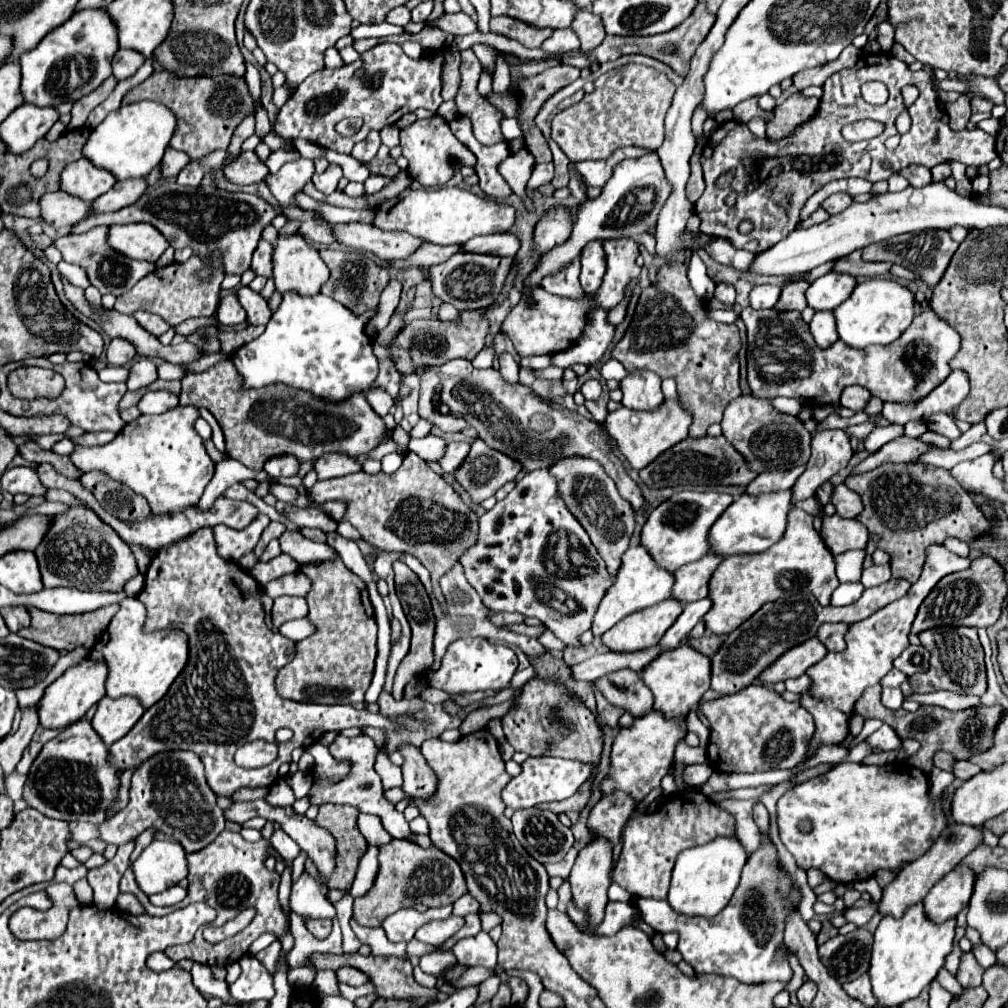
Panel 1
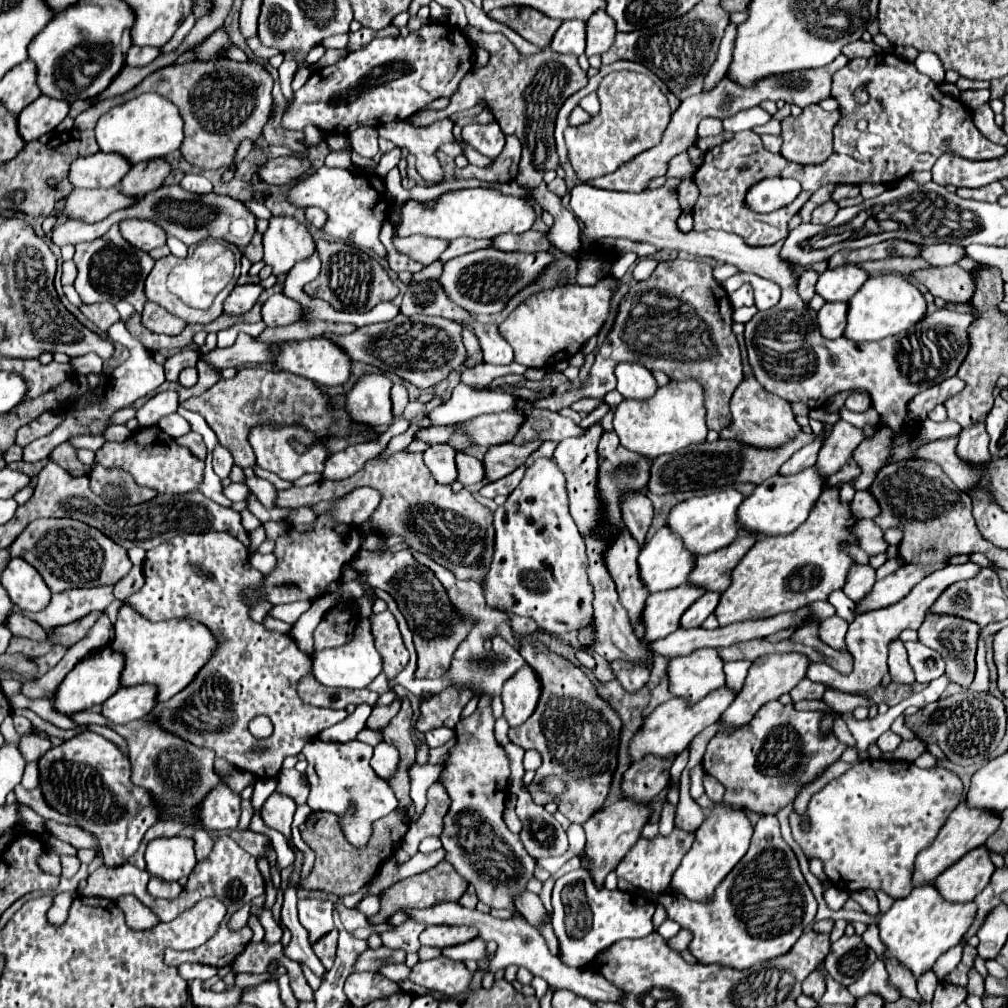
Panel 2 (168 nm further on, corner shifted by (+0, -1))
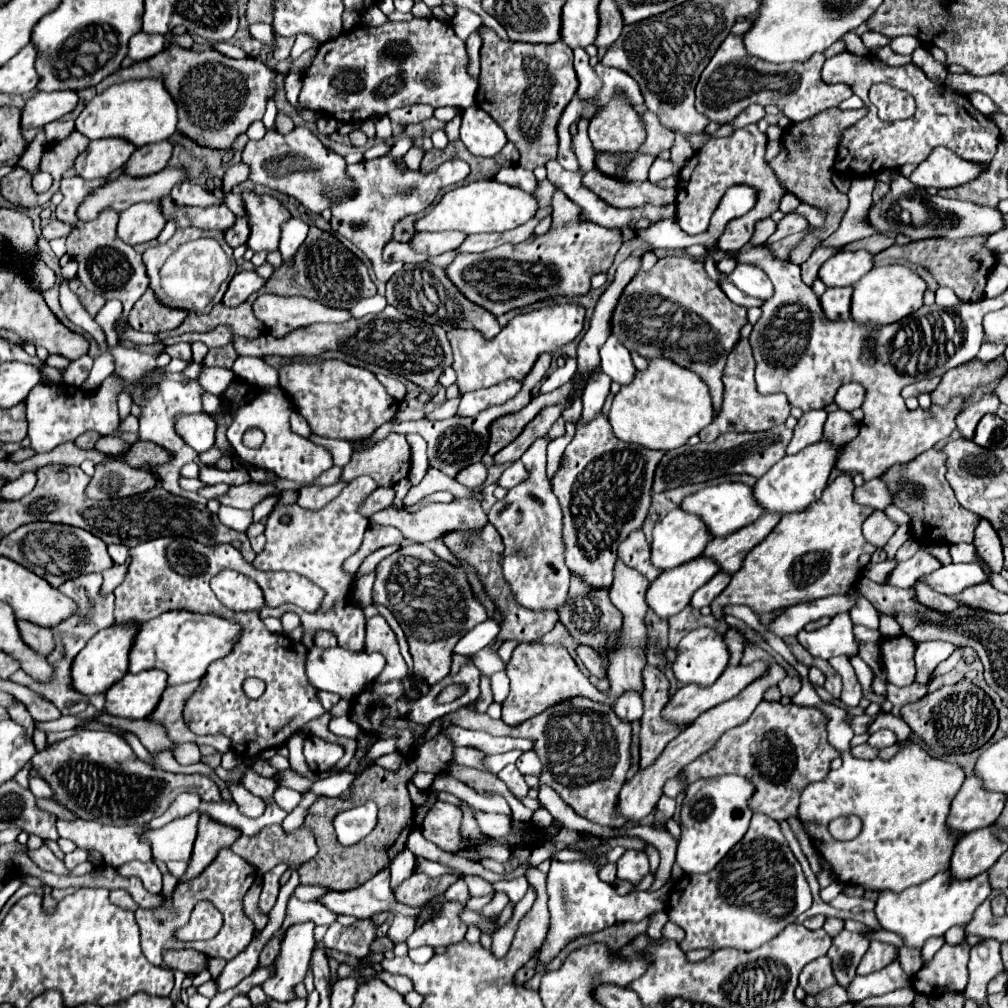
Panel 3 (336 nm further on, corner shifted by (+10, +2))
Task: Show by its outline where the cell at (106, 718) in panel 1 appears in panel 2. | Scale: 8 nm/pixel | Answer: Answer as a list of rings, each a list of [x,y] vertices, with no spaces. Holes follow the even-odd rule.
[[[148,683],[122,687],[102,703],[102,715],[114,725],[126,725],[144,719],[156,705],[156,689]]]

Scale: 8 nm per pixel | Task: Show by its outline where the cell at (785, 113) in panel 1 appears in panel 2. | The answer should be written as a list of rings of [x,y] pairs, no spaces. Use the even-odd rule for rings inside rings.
[[[818,105],[806,107],[798,117],[782,119],[780,153],[796,163],[822,163],[832,155],[832,129],[838,123],[838,111],[824,111]]]

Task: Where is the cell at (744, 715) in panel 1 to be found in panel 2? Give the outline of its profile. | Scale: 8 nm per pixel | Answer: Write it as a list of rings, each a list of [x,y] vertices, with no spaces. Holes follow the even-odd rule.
[[[780,701],[764,703],[754,719],[746,723],[744,727],[722,727],[708,743],[708,749],[702,759],[702,767],[706,775],[716,777],[724,787],[724,803],[730,805],[742,805],[752,811],[758,811],[762,815],[774,815],[778,813],[788,801],[796,797],[802,785],[818,777],[828,765],[840,759],[842,751],[846,749],[844,743],[840,743],[834,735],[822,735],[818,729],[822,711],[796,711],[792,703],[782,705]]]

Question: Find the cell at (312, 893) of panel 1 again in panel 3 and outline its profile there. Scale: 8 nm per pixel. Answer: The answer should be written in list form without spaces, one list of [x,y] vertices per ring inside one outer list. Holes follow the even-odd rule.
[[[312,922],[296,924],[288,928],[282,942],[282,952],[276,958],[276,974],[262,984],[262,990],[270,1000],[290,1002],[296,998],[294,986],[300,984],[310,968],[308,960],[312,958],[312,950],[316,946],[312,936]]]

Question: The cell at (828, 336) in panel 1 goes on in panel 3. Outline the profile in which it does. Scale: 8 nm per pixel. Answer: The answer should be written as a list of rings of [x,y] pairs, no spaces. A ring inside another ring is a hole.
[[[852,286],[828,288],[820,296],[824,314],[830,320],[848,320],[850,318],[850,300],[852,300]]]

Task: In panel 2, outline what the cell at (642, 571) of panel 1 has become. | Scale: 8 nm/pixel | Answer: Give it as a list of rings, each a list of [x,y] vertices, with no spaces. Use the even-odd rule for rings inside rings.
[[[660,529],[638,555],[638,571],[648,593],[680,587],[694,567],[694,557],[668,529]]]

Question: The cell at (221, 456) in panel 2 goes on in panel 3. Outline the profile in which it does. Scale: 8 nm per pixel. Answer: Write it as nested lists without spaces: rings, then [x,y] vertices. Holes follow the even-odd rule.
[[[198,412],[198,414],[174,416],[174,428],[178,436],[200,454],[208,450],[210,446],[214,446],[214,434],[216,434],[218,424],[210,414]]]

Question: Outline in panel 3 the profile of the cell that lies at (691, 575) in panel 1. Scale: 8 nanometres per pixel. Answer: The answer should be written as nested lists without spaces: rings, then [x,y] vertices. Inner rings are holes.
[[[762,514],[754,524],[748,524],[746,528],[740,528],[738,532],[732,532],[728,536],[718,536],[714,538],[706,550],[704,556],[710,556],[722,572],[734,574],[740,566],[746,554],[758,546],[780,522],[782,516],[766,516]]]

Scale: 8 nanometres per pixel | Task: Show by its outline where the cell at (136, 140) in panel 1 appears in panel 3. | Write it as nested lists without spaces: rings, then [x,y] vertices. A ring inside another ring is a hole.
[[[144,78],[114,84],[106,92],[96,94],[76,118],[76,130],[90,140],[126,138],[134,146],[168,140],[176,132],[178,108],[162,78]]]

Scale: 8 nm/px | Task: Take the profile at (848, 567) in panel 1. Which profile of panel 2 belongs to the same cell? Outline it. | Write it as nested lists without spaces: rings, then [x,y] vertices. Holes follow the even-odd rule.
[[[854,563],[854,567],[850,567],[850,575],[846,577],[844,593],[852,601],[860,601],[872,589],[872,585],[874,585],[874,569],[870,565]]]

